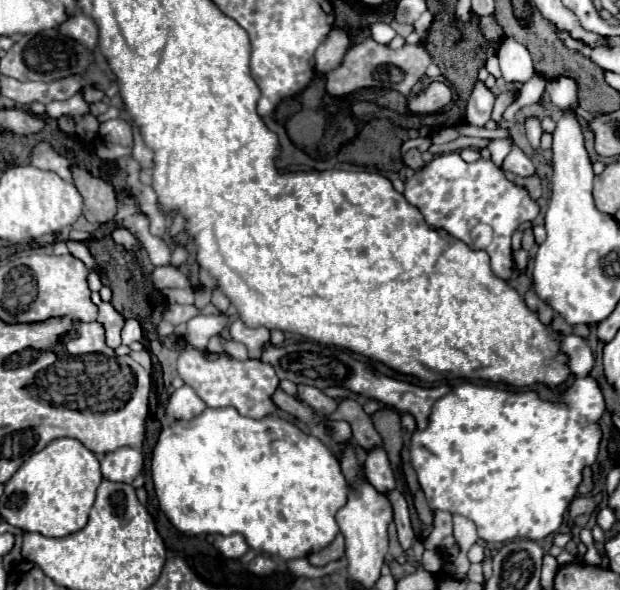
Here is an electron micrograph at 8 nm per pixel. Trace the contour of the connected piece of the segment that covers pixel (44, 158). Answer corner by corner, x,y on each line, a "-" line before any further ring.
39,144
37,150
33,152
33,160
31,160
31,164
37,166
37,168
41,168
41,170
51,170
51,172
55,172
57,176
61,176
61,178
67,180
69,184
73,182
68,159
59,156
57,152
53,152
49,146

